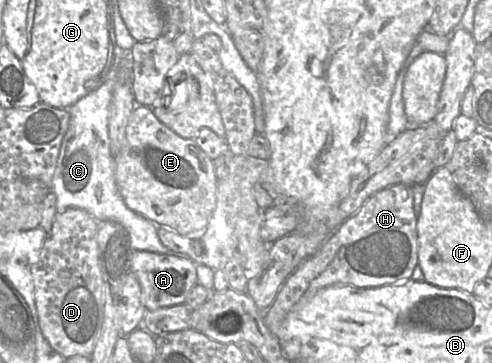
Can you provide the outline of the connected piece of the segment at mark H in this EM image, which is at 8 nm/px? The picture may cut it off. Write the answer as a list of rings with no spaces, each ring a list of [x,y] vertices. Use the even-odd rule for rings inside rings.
[[[396,184],[389,186],[381,191],[376,192],[370,196],[364,204],[359,208],[359,210],[346,219],[330,236],[323,242],[319,249],[309,258],[305,259],[294,272],[285,280],[281,286],[273,304],[267,309],[263,315],[263,320],[270,332],[276,336],[277,331],[288,315],[288,313],[297,305],[303,304],[306,300],[309,300],[315,293],[324,288],[333,285],[351,285],[358,288],[373,288],[383,285],[389,285],[393,283],[398,283],[407,279],[410,279],[415,267],[418,264],[418,231],[417,231],[417,216],[414,211],[414,194],[413,185],[406,184]]]

